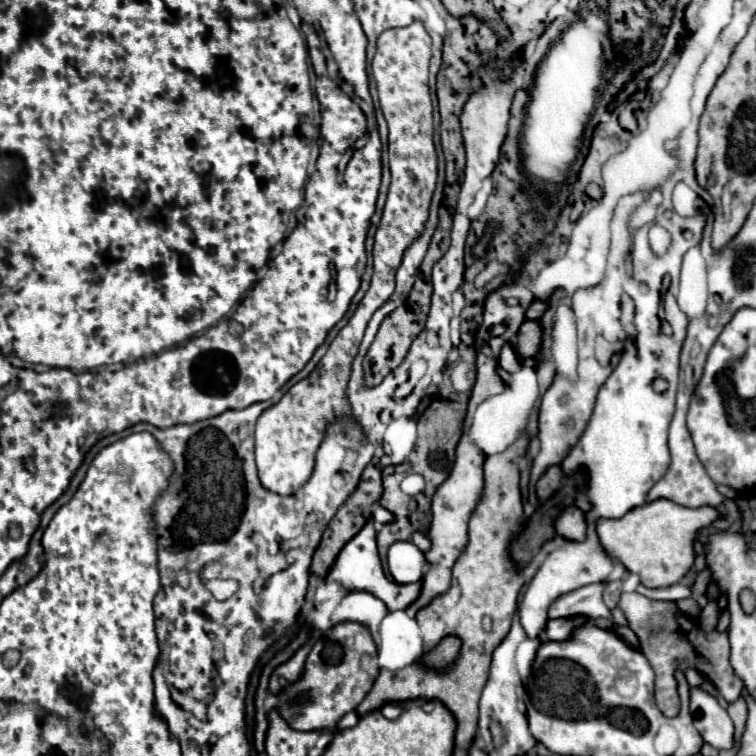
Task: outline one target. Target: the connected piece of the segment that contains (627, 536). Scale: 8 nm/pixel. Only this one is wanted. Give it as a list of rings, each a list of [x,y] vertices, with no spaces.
[[[657,499],[635,507],[621,519],[601,519],[597,523],[599,539],[605,551],[619,559],[627,571],[637,573],[645,587],[669,587],[679,583],[695,563],[695,535],[723,515],[715,507],[681,507],[669,499]]]

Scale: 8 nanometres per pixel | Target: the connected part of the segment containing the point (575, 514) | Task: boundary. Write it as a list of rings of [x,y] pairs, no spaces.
[[[567,507],[563,515],[555,521],[555,529],[561,537],[569,541],[581,541],[587,535],[587,523],[585,523],[585,513],[577,507]]]

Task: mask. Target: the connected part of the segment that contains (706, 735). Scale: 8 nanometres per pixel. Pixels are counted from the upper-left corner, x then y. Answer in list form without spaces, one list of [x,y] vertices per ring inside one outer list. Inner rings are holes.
[[[691,689],[691,713],[695,727],[705,743],[713,745],[719,751],[733,749],[733,721],[715,697],[705,693],[703,689]]]

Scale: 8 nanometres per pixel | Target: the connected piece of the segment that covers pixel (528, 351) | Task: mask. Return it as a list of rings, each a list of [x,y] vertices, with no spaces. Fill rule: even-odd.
[[[525,321],[519,329],[517,353],[521,357],[533,357],[541,349],[541,337],[543,337],[543,329],[539,321]]]

